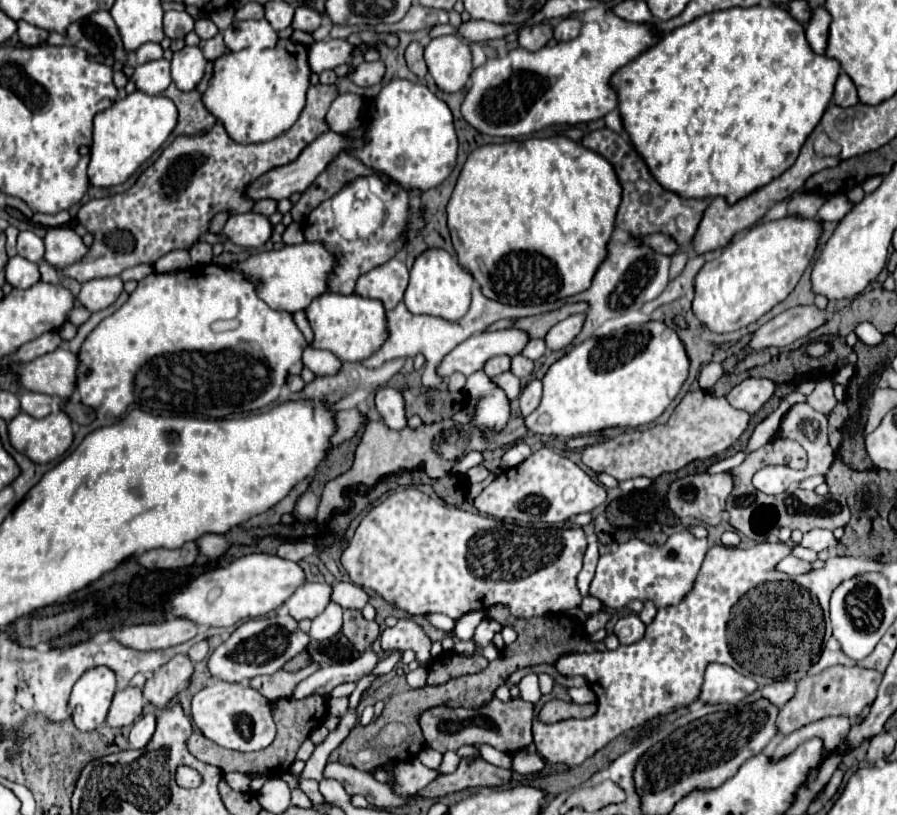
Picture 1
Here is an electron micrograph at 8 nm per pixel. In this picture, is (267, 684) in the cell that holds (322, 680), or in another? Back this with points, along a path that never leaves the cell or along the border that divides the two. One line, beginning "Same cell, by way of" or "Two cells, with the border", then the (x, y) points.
Two cells, with the border (292, 698), (297, 685), (319, 669), (322, 669), (323, 664)

